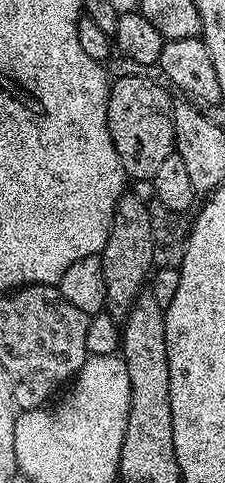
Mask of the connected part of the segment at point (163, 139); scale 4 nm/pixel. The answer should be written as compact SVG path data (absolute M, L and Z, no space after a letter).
M128 76L115 79L110 86L108 98L108 130L112 142L116 146L116 154L120 158L122 168L131 181L153 181L156 170L168 157L175 155L174 123L172 122L172 99L161 88L162 84L148 77Z

